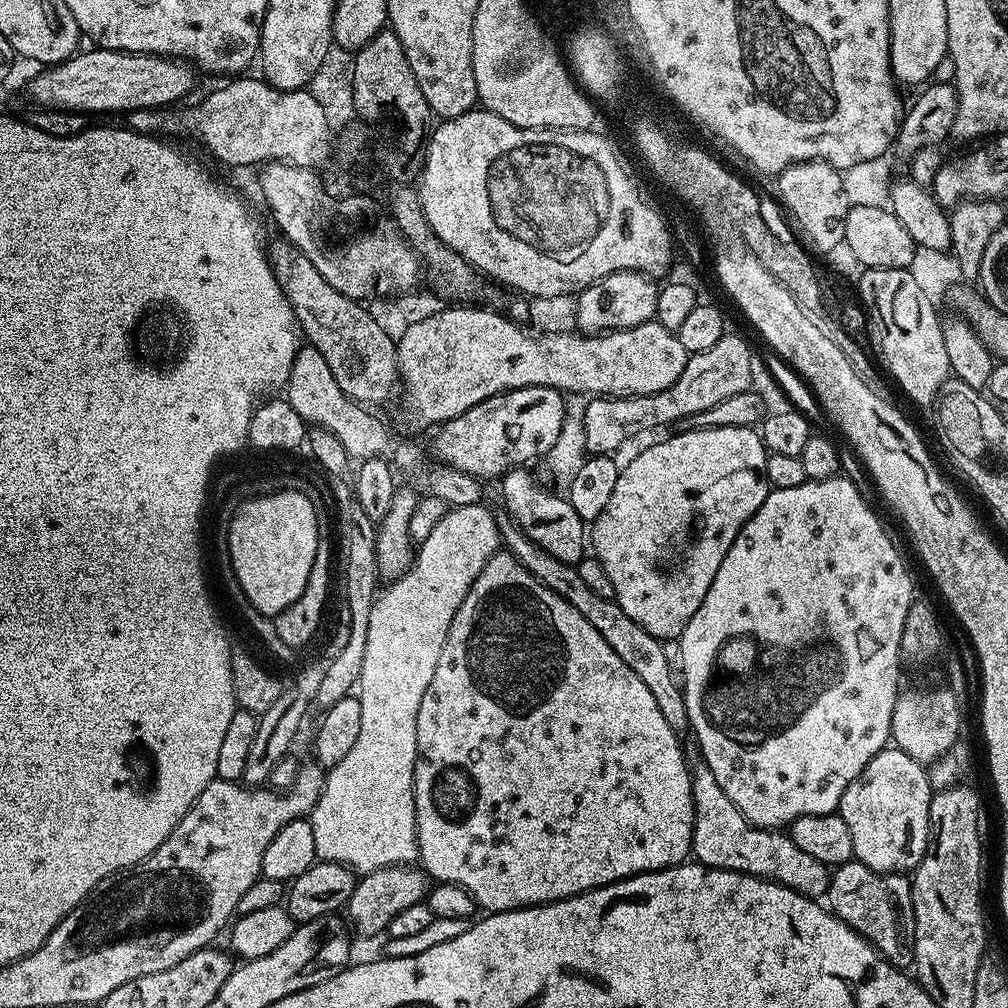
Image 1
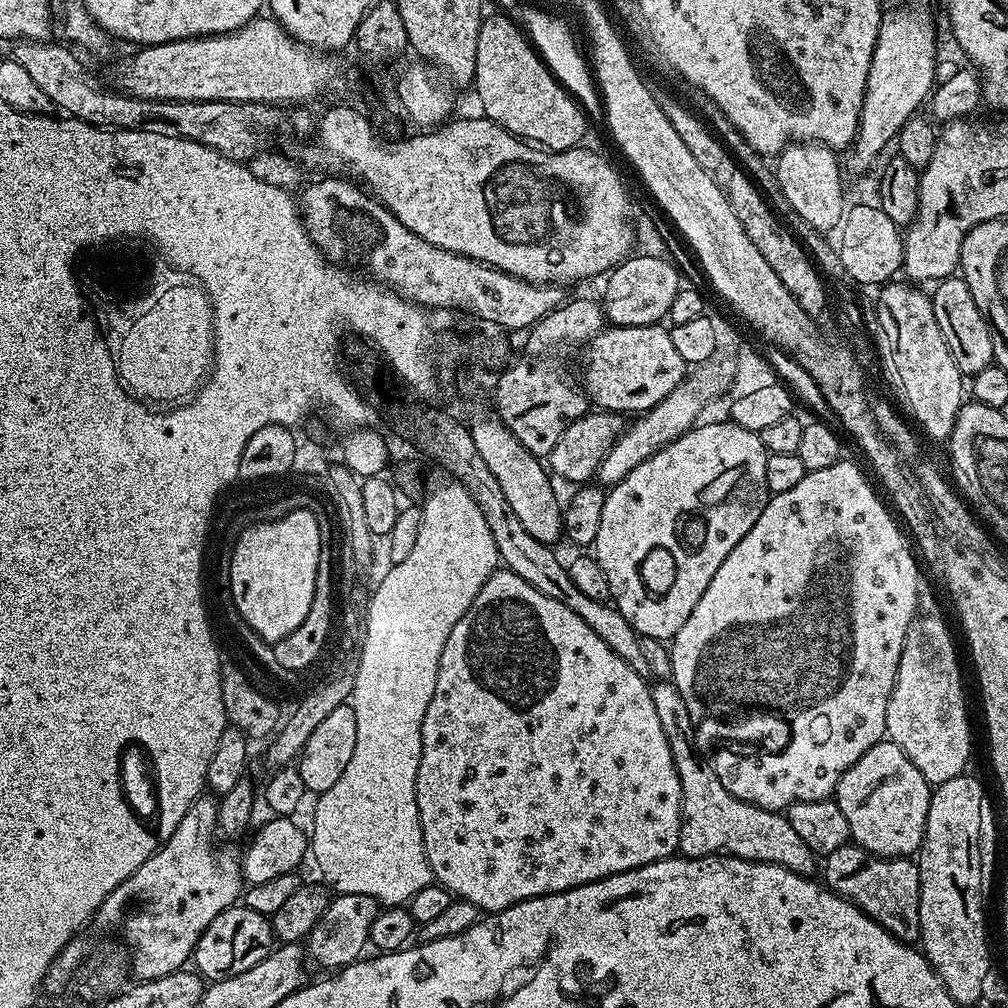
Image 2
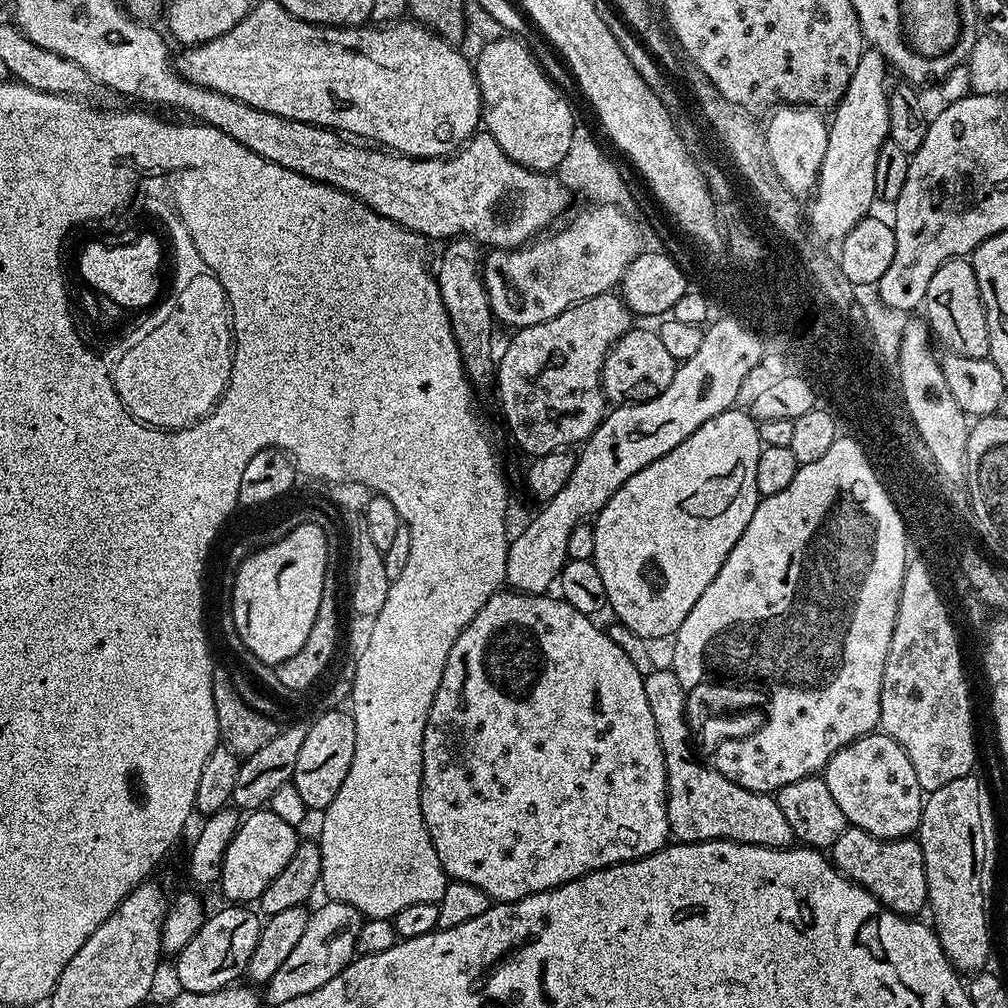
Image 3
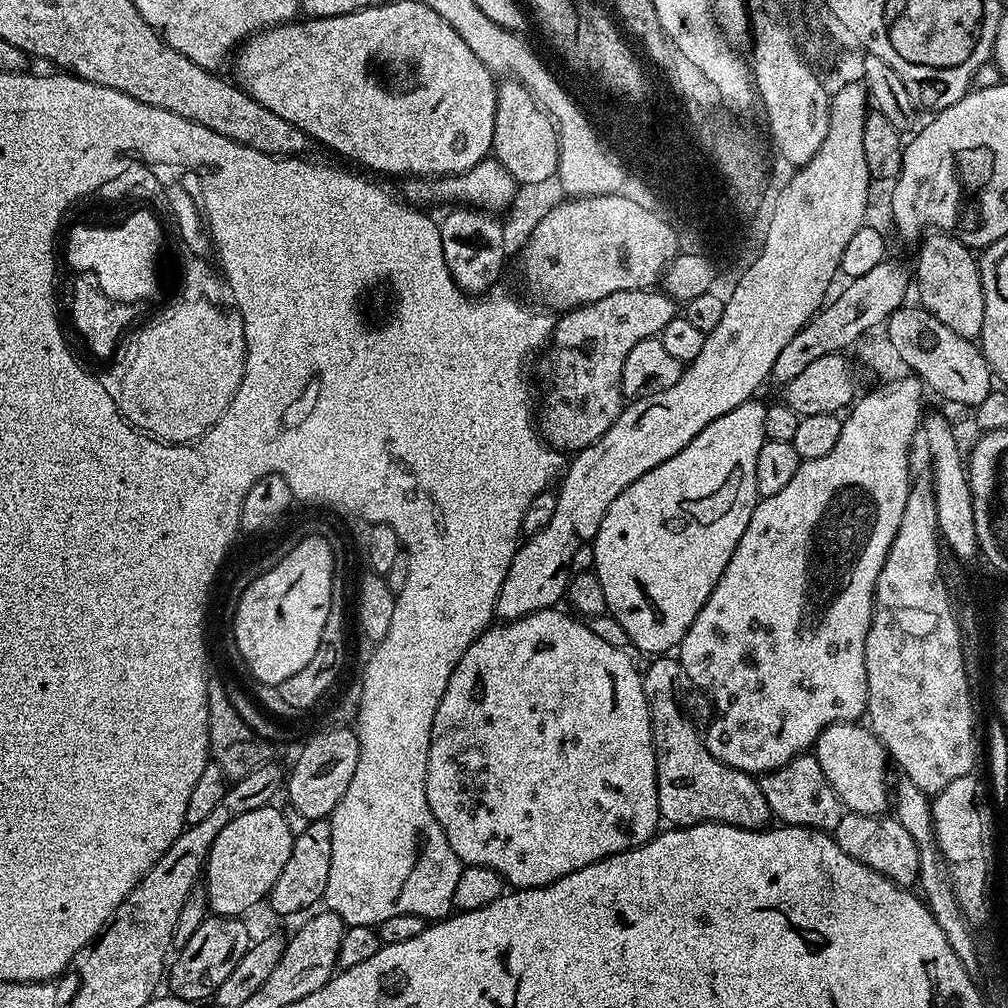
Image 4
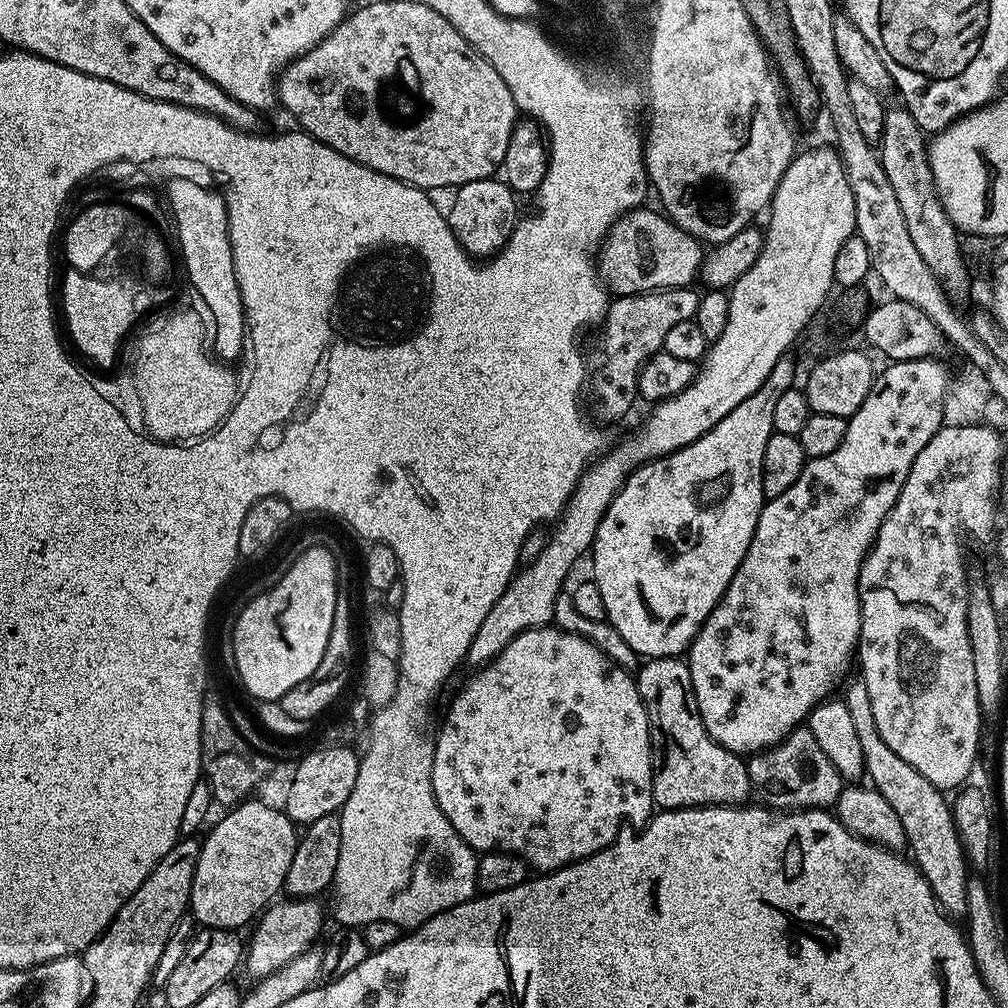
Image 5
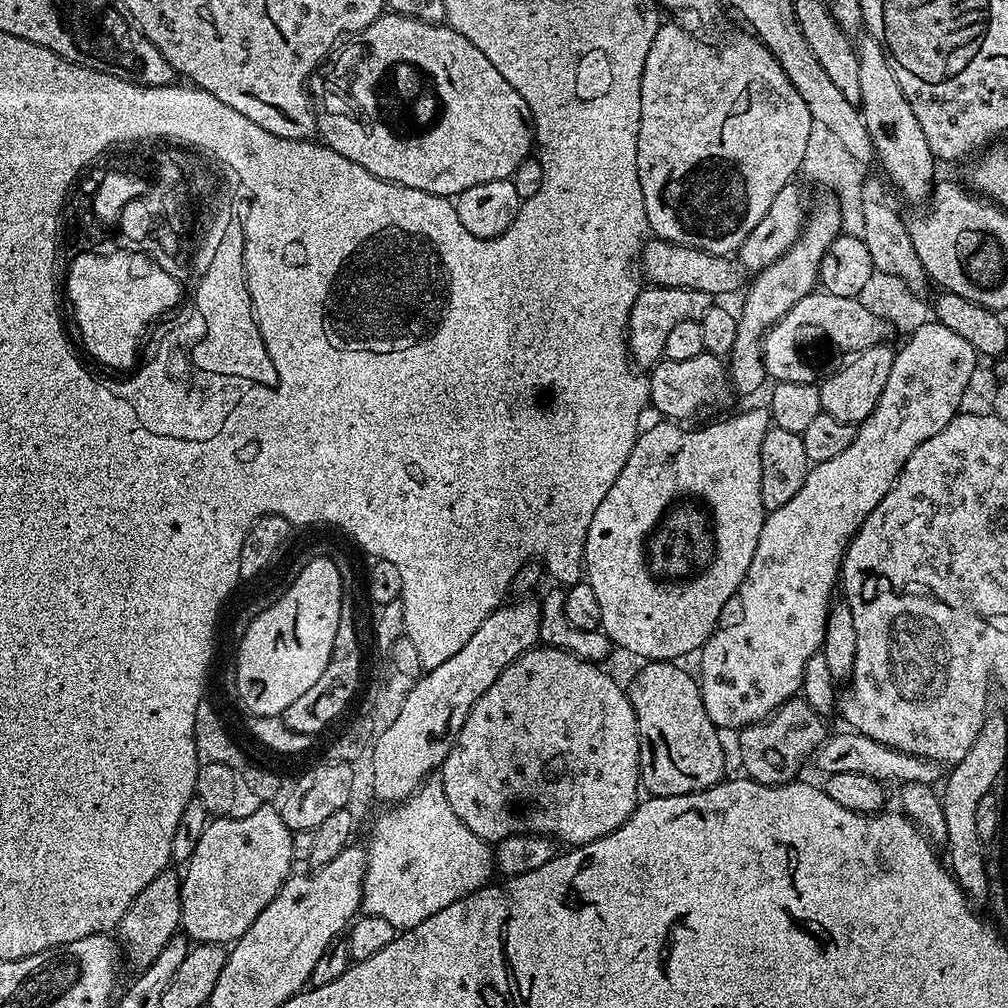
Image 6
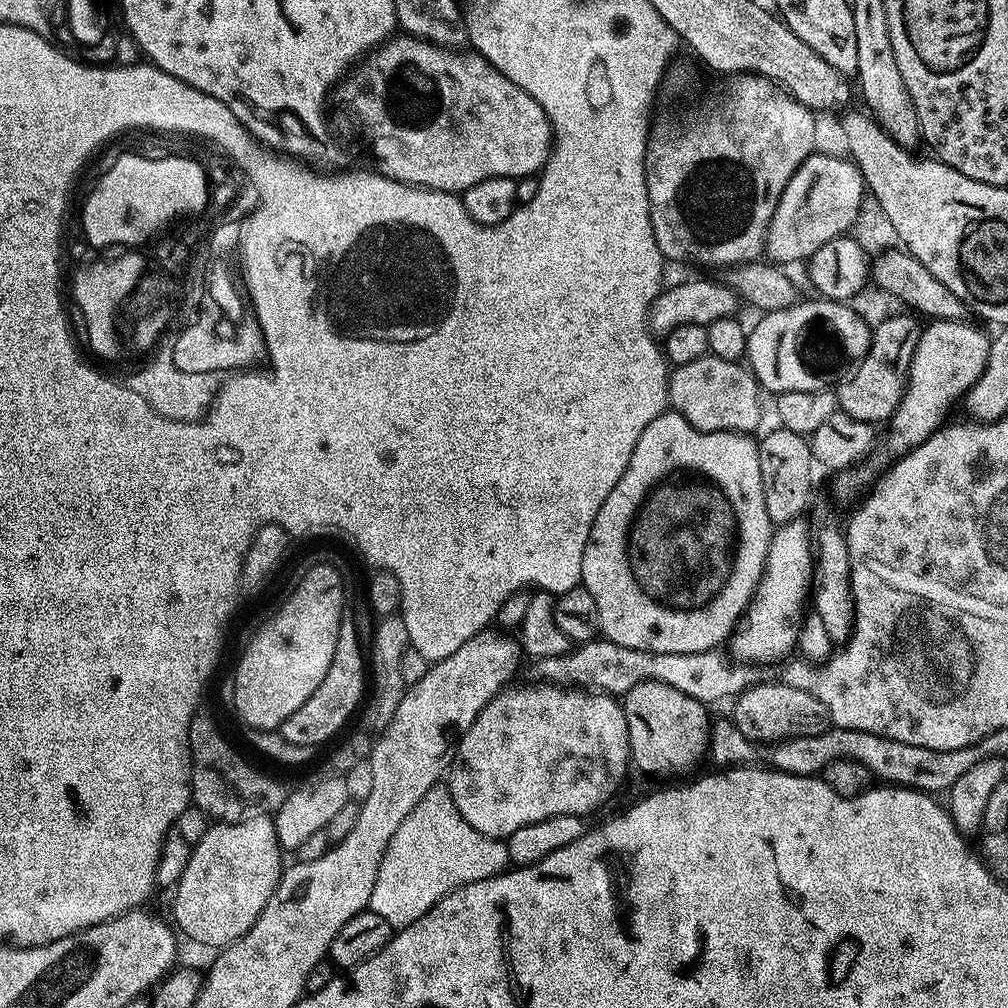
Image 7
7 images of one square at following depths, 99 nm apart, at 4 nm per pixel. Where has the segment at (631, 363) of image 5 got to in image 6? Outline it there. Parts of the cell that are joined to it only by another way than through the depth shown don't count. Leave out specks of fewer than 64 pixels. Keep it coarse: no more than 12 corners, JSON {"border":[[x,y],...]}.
{"border":[[641,287],[628,354],[650,370],[677,322],[714,303],[702,290]]}

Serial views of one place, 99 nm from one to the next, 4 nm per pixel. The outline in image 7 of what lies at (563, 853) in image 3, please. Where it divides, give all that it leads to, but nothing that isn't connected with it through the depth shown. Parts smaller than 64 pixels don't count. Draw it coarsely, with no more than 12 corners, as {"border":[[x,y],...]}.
{"border":[[509,687],[446,787],[483,836],[587,817],[630,769],[617,697]]}

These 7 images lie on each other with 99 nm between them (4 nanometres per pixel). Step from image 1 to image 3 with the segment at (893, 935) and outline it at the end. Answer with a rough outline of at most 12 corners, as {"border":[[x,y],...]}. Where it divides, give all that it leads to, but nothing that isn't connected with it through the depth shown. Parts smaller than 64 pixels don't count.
{"border":[[849,826],[830,859],[899,916],[925,911],[919,839]]}

